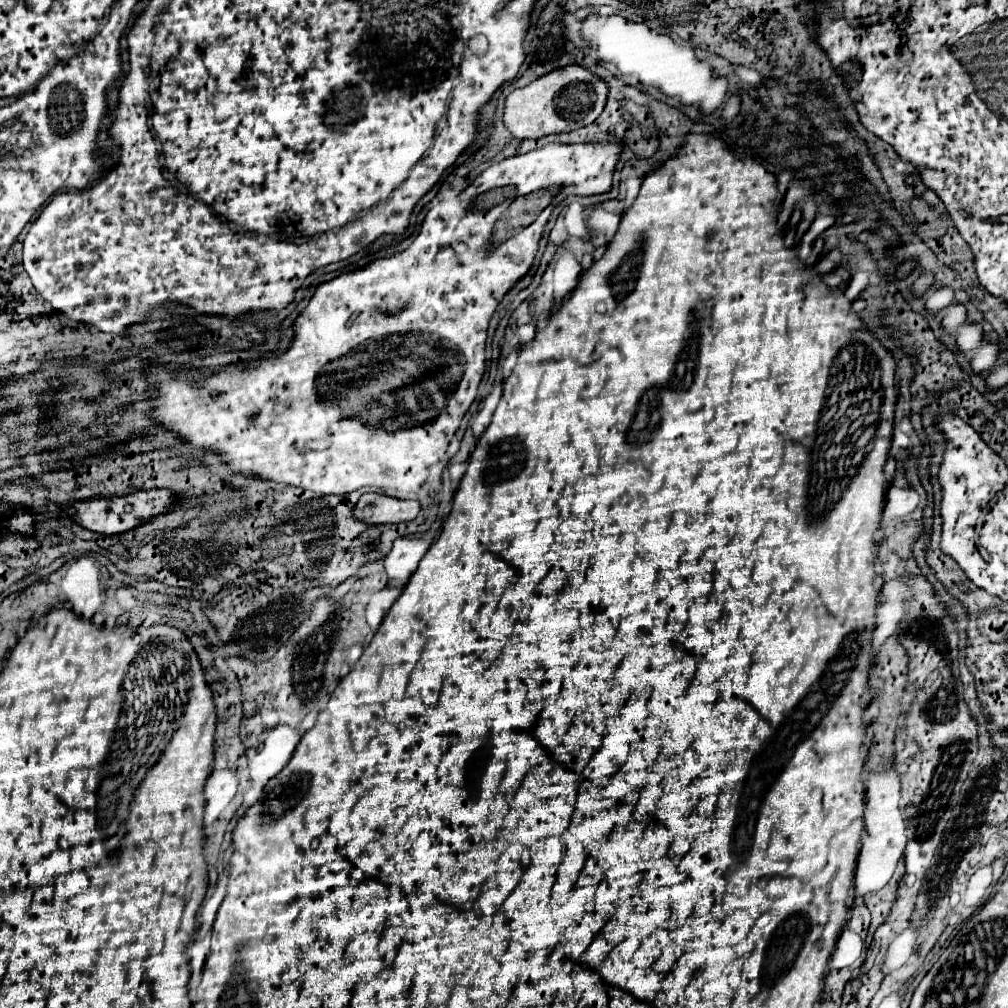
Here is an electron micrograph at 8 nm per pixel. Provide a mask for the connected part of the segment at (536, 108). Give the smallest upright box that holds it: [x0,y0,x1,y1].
[503,65,607,141]

